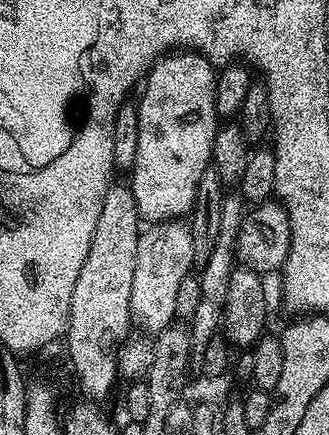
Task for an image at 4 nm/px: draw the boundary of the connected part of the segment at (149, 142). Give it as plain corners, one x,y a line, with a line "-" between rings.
166,53
158,59
145,76
142,99
138,104
138,140
132,164
134,177
128,185
134,191
138,214
151,224
178,221
194,210
194,198
200,177
211,166
214,138
220,126
216,98
216,67
201,53

